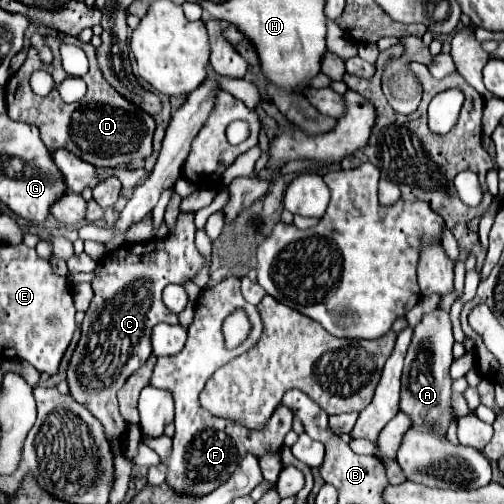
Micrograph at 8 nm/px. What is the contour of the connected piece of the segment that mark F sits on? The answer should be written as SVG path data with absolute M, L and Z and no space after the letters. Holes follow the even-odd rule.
M227 277L199 295L195 305L195 321L187 331L189 337L183 351L171 357L159 357L151 381L155 387L169 389L175 399L173 453L163 463L167 465L167 485L171 485L177 493L185 493L185 495L211 493L229 479L229 475L235 471L237 463L245 453L255 453L257 457L261 457L265 451L279 449L283 445L283 437L287 435L287 431L291 431L293 413L285 405L275 409L265 429L245 429L245 425L237 421L229 421L227 417L215 417L213 413L201 409L199 405L199 393L203 391L207 379L215 373L215 369L225 365L227 359L233 359L239 353L251 349L261 337L261 331L263 331L261 317L257 309L243 299L241 281L237 277ZM235 307L243 307L243 311L247 313L251 321L251 335L239 347L225 349L221 323L225 321L225 317L229 317L235 311Z

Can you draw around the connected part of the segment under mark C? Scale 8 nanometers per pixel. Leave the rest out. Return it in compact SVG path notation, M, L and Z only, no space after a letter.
M179 213L175 229L165 239L153 239L145 243L125 243L113 253L107 253L95 269L95 279L91 281L95 297L91 301L89 311L85 313L83 325L81 325L81 339L73 353L73 359L67 369L67 383L71 389L71 397L85 405L105 427L105 431L117 431L117 439L125 433L125 423L119 415L117 405L117 391L127 381L129 373L135 373L151 355L149 343L151 343L151 329L161 323L177 323L177 315L169 313L161 301L161 291L169 283L187 283L193 281L193 277L203 269L205 257L195 247L195 215L193 213Z

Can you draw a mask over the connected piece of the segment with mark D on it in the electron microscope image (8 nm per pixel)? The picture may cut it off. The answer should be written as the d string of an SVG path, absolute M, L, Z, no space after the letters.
M53 35L45 37L47 45L53 51L53 61L45 65L37 53L37 49L29 49L29 57L25 65L13 73L9 83L5 85L5 101L9 105L9 117L13 121L37 125L41 129L41 139L47 145L47 149L57 151L57 149L67 149L79 159L95 165L95 167L121 167L137 161L145 161L151 155L151 139L155 131L155 121L149 117L145 111L137 109L131 101L125 101L101 75L97 67L97 57L95 57L95 47L93 45L83 45L83 51L87 53L89 59L89 71L85 73L85 83L87 83L87 95L77 101L77 103L65 103L59 97L59 91L53 89L47 97L39 97L31 91L29 87L29 77L37 69L45 69L51 73L55 85L59 85L67 73L61 67L61 57L59 57L59 43Z

